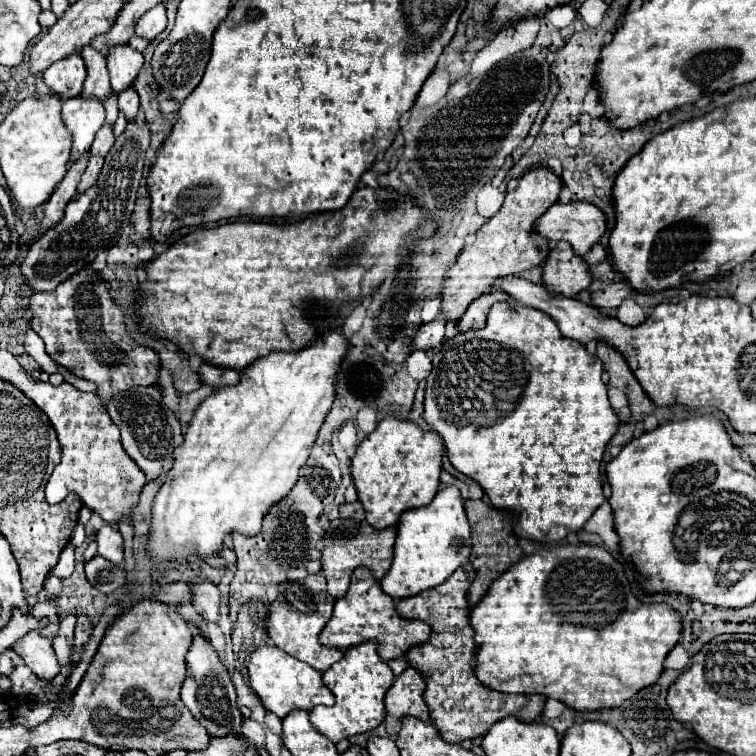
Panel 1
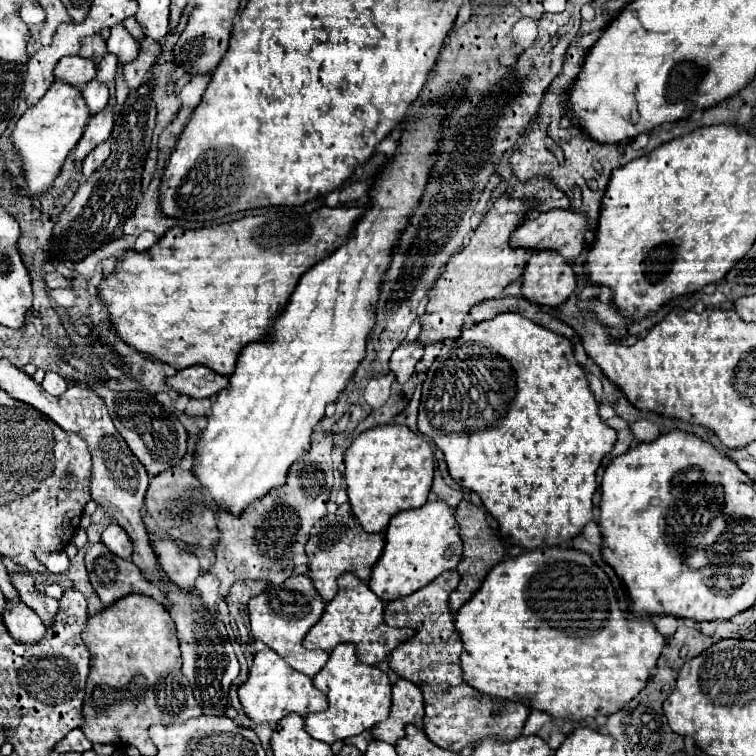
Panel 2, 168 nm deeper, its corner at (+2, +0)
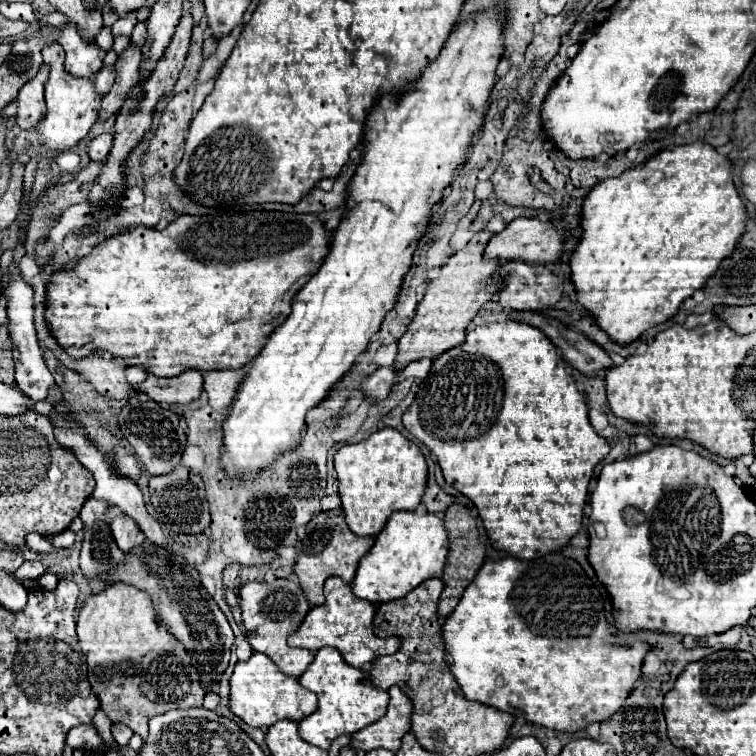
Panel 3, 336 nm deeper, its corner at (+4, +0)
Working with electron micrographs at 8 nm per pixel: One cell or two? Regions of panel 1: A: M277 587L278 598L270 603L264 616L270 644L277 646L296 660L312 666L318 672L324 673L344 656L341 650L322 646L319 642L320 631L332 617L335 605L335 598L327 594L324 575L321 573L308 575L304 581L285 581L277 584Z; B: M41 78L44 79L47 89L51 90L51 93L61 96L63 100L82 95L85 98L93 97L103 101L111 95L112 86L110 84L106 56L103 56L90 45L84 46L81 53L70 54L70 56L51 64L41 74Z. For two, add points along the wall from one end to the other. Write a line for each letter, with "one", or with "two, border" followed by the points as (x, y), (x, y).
A: one
B: two, border (81, 53), (86, 71), (86, 76), (80, 89), (81, 94)

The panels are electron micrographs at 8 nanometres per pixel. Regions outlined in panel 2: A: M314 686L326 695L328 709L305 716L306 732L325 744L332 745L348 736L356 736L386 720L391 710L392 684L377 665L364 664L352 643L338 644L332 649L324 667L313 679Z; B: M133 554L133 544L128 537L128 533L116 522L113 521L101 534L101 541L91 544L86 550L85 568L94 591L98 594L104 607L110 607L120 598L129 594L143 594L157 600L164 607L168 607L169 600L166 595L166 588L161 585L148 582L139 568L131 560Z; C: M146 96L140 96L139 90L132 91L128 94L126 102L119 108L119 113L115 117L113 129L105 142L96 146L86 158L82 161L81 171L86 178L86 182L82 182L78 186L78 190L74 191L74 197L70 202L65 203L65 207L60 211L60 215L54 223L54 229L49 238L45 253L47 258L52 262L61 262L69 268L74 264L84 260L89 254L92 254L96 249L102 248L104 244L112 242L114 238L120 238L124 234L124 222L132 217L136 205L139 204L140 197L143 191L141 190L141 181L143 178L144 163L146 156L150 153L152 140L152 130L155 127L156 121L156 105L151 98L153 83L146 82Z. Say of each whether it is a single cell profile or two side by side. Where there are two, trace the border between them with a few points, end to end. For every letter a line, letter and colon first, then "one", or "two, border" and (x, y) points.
A: one
B: two, border (100, 541), (116, 555), (130, 559)
C: two, border (109, 139), (110, 150), (107, 157), (87, 179)

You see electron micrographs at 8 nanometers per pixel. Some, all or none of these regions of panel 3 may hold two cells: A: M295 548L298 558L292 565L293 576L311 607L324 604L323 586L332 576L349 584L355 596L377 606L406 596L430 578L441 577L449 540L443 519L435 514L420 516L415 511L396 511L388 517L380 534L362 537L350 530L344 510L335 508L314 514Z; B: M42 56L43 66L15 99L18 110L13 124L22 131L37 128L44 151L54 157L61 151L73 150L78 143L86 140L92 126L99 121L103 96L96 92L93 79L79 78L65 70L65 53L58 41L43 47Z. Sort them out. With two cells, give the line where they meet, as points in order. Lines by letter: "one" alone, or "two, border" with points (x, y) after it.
A: two, border (375, 537), (369, 550), (357, 563), (355, 573), (349, 585)
B: two, border (43, 64), (48, 68), (44, 84), (46, 113), (38, 123), (38, 127)

